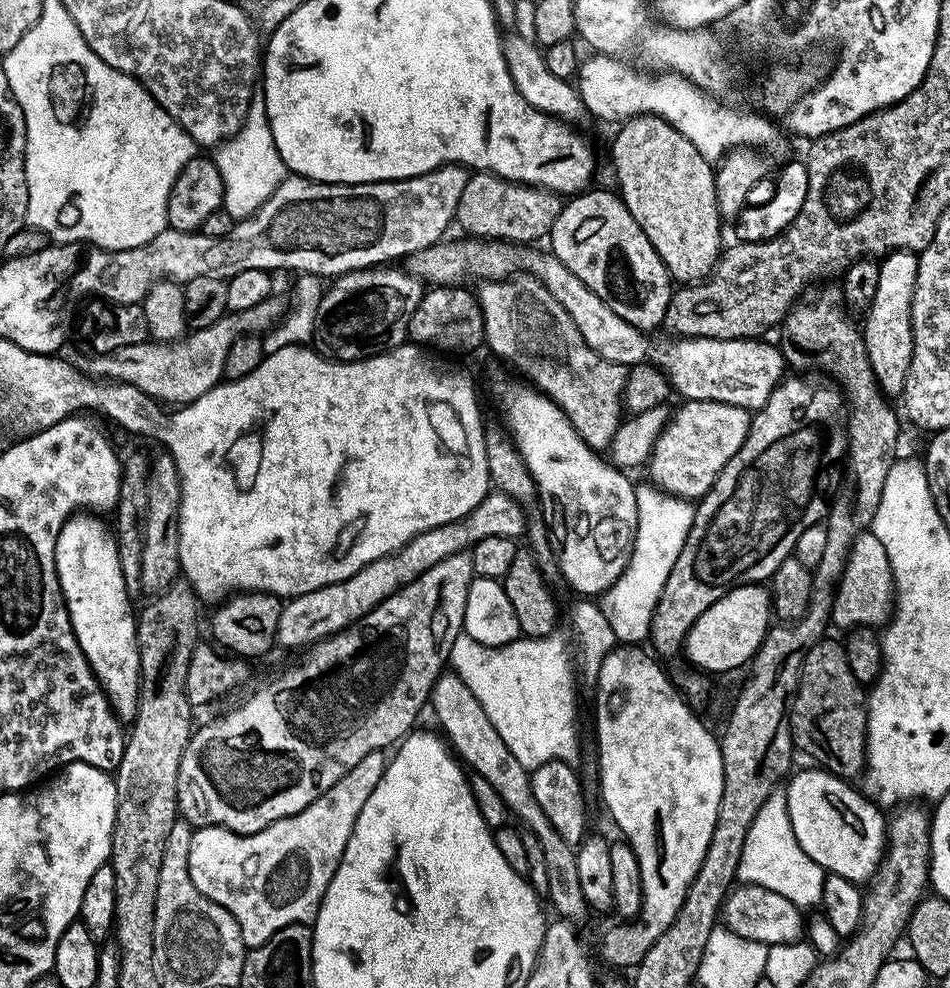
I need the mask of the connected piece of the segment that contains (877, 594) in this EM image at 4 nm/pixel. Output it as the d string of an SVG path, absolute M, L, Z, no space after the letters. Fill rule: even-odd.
M871 530L864 532L852 543L846 570L834 597L832 624L843 630L879 629L891 620L895 598L896 583L892 577L890 558L886 558L886 549Z

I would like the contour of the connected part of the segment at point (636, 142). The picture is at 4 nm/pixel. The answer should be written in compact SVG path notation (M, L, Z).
M634 116L619 125L612 140L610 165L615 172L618 195L626 210L642 226L650 246L668 267L668 275L676 282L699 282L707 280L716 266L722 251L720 223L722 217L716 204L716 174L709 157L698 154L694 142L690 142L672 124L660 116Z

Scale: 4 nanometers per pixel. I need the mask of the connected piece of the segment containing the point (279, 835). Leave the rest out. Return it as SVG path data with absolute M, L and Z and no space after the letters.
M383 751L366 754L354 770L350 770L326 794L322 794L306 810L296 816L287 816L261 832L243 836L228 828L197 827L190 838L190 878L194 886L206 898L210 898L218 906L222 906L234 917L240 927L240 933L248 948L256 948L266 942L278 930L291 924L311 925L315 921L320 900L330 886L330 878L340 865L342 854L346 850L346 842L354 830L354 822L358 822L358 814L362 814L362 806L366 806L366 798L374 794L374 786L384 773L386 756Z

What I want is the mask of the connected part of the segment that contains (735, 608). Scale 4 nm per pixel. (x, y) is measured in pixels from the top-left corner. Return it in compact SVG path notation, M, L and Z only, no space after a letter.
M741 583L729 589L724 597L698 617L690 626L682 647L693 669L704 674L732 672L749 663L762 646L764 636L773 623L772 597L763 583Z

